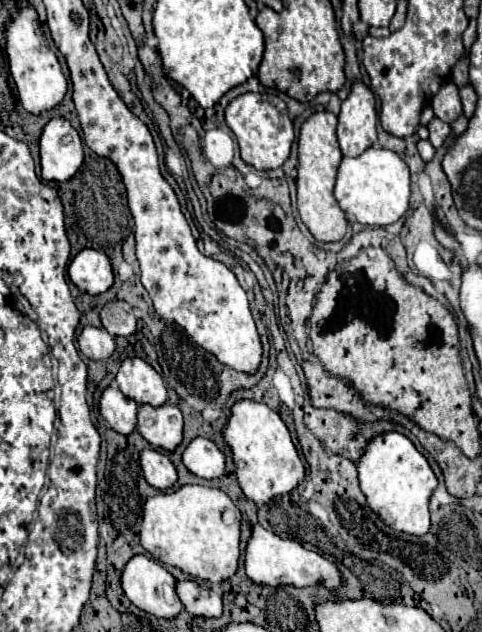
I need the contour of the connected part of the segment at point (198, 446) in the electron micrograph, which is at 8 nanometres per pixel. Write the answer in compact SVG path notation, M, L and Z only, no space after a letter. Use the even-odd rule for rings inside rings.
M194 438L184 450L182 462L198 478L214 480L224 476L226 456L210 438Z

